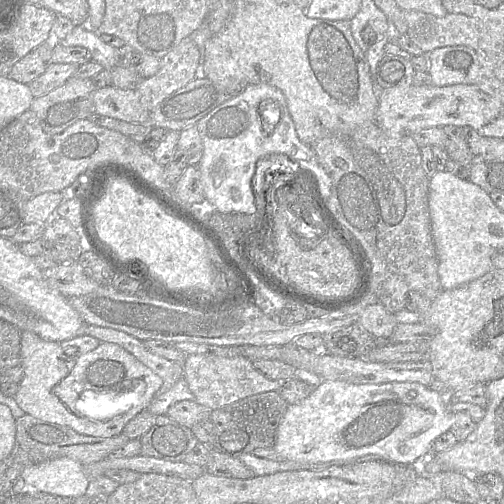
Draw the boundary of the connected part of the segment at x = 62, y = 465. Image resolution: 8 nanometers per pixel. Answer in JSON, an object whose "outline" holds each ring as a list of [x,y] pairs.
{"outline":[[[69,457],[23,467],[20,477],[34,490],[64,497],[84,496],[90,481],[84,466]]]}

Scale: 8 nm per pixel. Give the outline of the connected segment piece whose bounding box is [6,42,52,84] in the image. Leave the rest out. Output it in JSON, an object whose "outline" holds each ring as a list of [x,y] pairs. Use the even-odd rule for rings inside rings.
{"outline":[[[52,42],[43,43],[21,58],[6,73],[20,83],[30,84],[52,64]]]}

